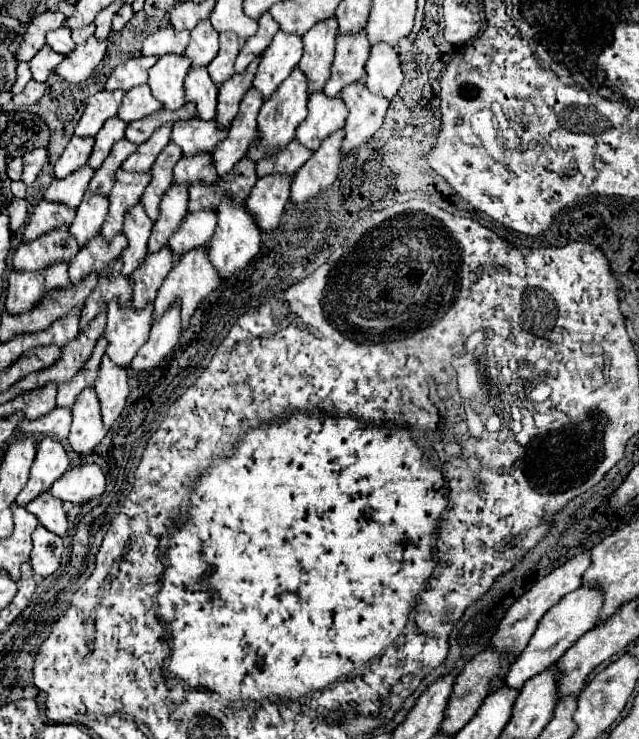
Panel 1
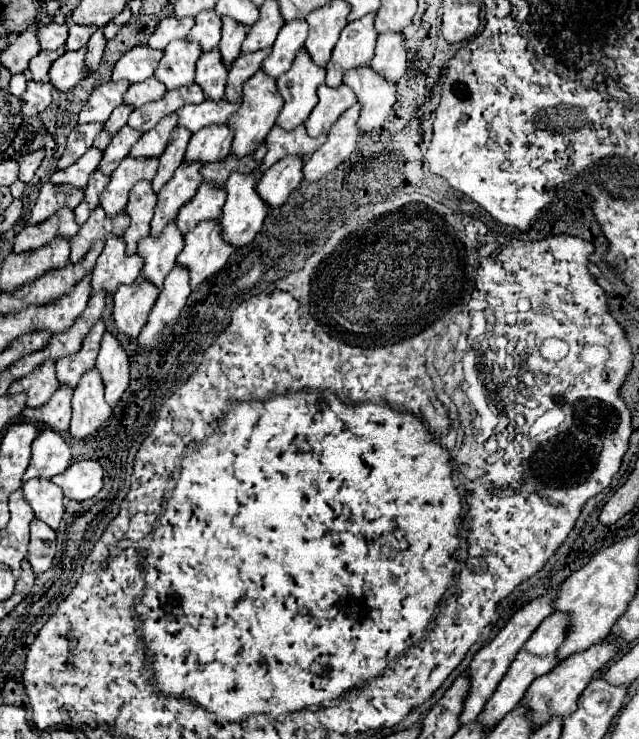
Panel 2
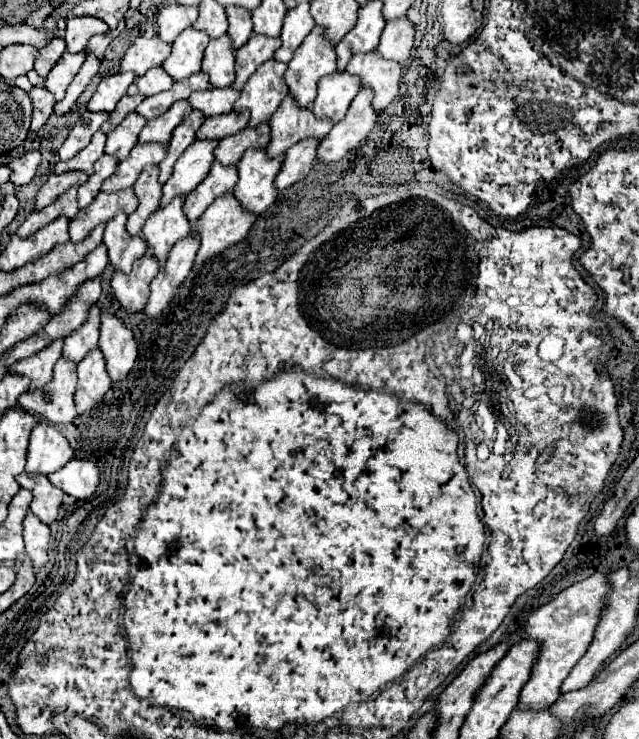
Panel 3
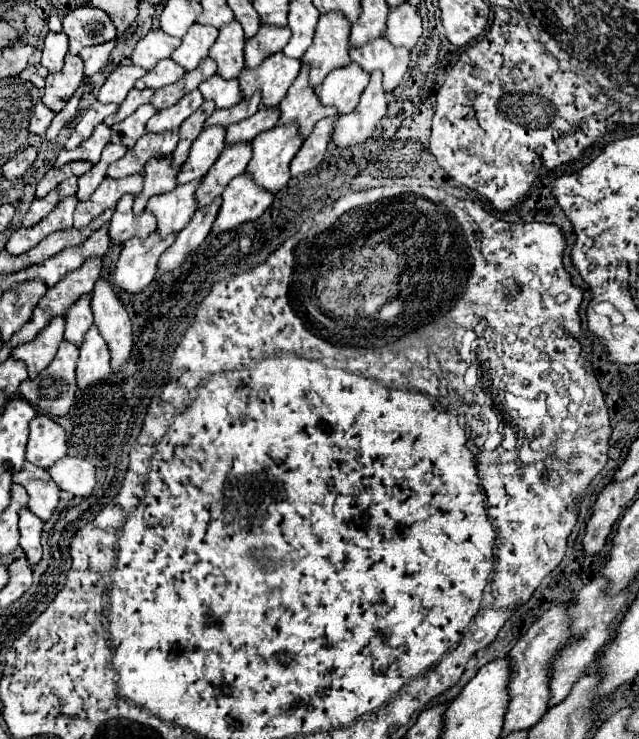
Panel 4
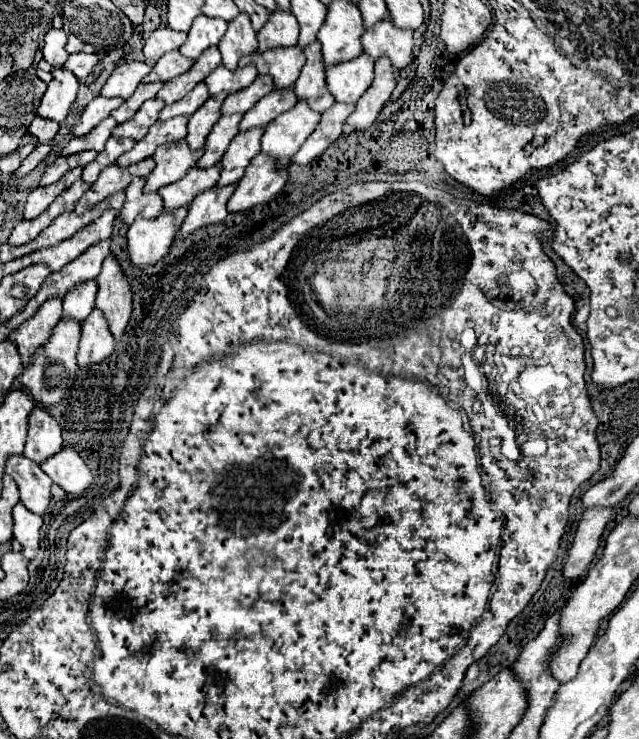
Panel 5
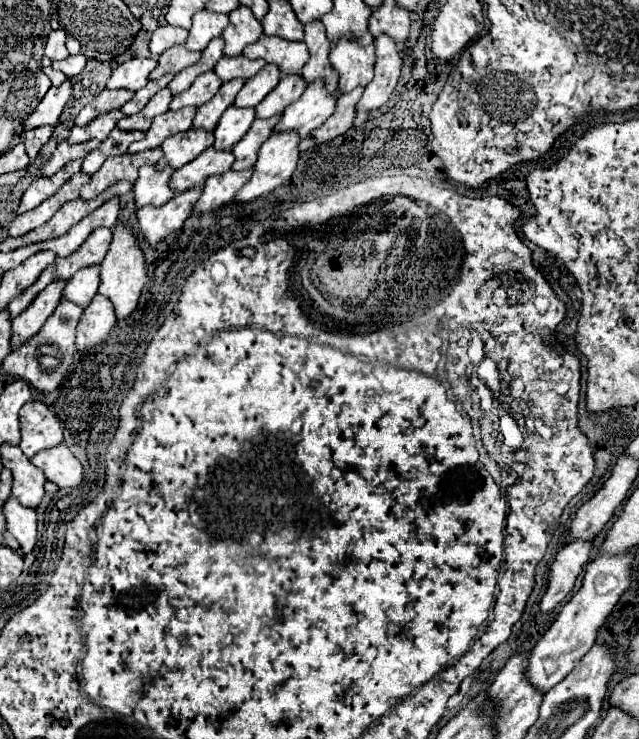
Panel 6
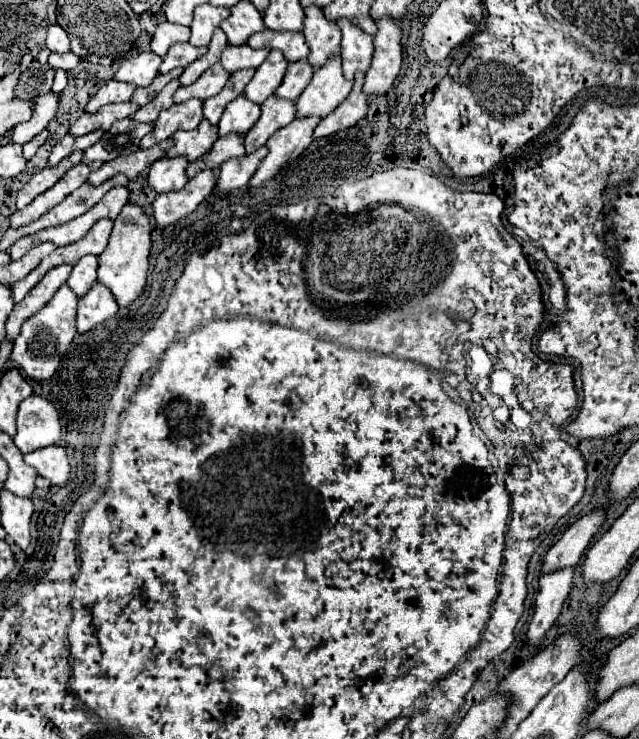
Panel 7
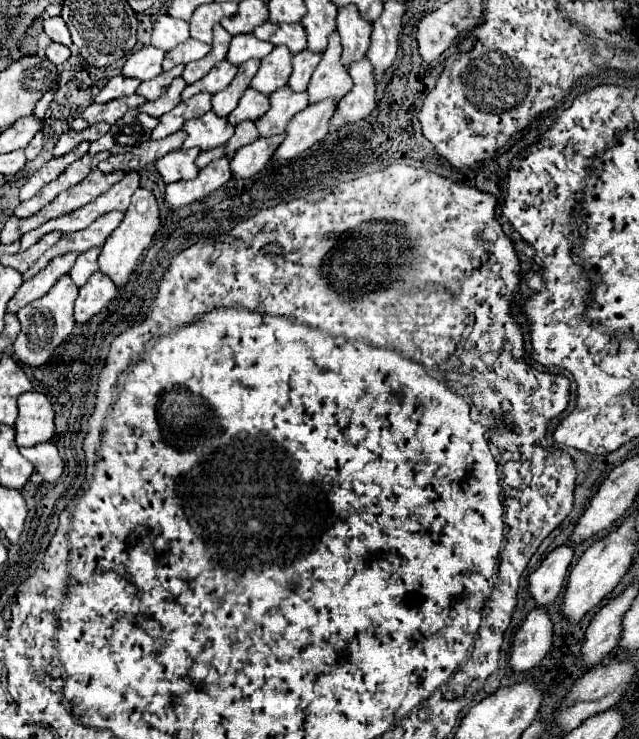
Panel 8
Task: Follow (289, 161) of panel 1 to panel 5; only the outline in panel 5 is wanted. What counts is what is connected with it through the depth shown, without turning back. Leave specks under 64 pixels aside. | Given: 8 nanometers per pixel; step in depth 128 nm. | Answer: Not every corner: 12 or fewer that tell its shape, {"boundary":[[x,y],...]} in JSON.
{"boundary":[[320,44],[304,50],[306,64],[294,84],[298,102],[324,114],[334,98],[326,90]]}

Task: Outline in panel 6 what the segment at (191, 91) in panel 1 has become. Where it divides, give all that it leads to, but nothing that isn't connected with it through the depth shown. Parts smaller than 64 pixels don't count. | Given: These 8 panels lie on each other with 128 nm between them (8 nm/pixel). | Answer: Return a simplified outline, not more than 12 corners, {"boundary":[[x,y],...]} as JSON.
{"boundary":[[244,6],[222,32],[224,56],[242,54],[262,36],[262,24]]}

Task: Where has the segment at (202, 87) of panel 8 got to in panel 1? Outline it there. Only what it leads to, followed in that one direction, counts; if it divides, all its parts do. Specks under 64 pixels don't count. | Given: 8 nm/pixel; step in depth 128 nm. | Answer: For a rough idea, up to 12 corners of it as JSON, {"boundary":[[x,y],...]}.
{"boundary":[[162,126],[144,142],[122,168],[150,172],[170,140],[172,126]]}

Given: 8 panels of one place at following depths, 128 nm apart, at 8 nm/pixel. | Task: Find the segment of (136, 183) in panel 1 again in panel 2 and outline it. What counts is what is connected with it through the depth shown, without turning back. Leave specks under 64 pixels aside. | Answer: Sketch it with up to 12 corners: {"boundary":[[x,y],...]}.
{"boundary":[[124,158],[110,176],[100,206],[124,212],[128,192],[156,176],[158,158]]}

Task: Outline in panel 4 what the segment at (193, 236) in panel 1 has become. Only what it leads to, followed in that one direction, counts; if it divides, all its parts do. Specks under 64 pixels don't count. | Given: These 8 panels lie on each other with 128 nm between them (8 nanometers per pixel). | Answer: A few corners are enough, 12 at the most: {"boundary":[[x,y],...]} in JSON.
{"boundary":[[250,144],[224,148],[196,190],[198,208],[212,204],[244,172]]}

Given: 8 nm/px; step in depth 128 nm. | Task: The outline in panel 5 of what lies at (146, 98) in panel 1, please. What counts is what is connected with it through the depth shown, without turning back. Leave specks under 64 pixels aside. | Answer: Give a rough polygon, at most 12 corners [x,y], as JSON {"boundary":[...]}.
{"boundary":[[178,50],[168,52],[156,62],[147,84],[168,82],[188,72],[194,62]]}

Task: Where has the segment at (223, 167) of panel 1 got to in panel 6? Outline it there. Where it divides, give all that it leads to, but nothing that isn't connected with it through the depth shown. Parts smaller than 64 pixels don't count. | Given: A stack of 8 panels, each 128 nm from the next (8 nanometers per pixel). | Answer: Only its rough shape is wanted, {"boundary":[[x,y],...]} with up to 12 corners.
{"boundary":[[264,38],[246,46],[250,60],[274,62],[284,76],[308,62],[304,42]]}

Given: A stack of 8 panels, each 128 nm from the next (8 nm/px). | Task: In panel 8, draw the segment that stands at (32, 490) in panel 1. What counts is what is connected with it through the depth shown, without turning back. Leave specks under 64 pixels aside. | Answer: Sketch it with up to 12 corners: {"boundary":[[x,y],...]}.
{"boundary":[[40,392],[18,398],[18,446],[52,440],[50,400]]}

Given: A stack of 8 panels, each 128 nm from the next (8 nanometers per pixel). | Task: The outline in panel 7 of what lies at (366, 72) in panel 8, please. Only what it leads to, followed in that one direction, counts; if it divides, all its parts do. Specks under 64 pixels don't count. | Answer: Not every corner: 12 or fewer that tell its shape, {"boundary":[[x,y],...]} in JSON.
{"boundary":[[356,74],[352,92],[316,126],[314,140],[354,126],[366,116],[364,74]]}

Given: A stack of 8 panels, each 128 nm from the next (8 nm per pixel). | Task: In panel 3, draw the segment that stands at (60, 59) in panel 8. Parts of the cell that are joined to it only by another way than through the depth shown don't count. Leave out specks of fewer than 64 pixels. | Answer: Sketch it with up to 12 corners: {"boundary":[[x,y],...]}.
{"boundary":[[124,20],[118,28],[90,38],[88,50],[98,58],[104,56],[108,44],[122,32]]}

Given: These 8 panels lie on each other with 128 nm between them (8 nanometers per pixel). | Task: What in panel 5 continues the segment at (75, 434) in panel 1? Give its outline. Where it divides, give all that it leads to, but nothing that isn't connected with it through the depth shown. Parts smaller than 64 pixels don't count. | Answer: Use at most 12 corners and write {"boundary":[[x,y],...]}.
{"boundary":[[100,310],[82,324],[78,366],[112,356],[114,342]]}

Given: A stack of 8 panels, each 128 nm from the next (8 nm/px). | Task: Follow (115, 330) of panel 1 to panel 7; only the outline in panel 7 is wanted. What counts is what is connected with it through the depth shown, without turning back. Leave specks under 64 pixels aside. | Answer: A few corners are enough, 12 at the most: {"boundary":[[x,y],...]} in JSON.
{"boundary":[[212,170],[196,174],[182,190],[156,194],[152,216],[166,228],[212,192]]}

